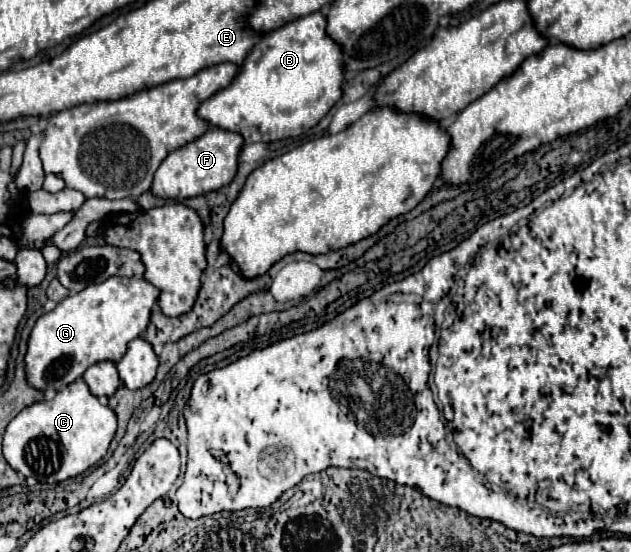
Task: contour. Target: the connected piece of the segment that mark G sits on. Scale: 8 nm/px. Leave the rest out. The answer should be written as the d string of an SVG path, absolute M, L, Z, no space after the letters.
M108 277L104 283L88 285L84 291L68 295L54 311L42 315L30 333L26 353L28 383L42 391L48 387L60 391L80 379L92 363L118 363L126 353L128 341L146 331L152 305L158 297L160 289L142 277Z

